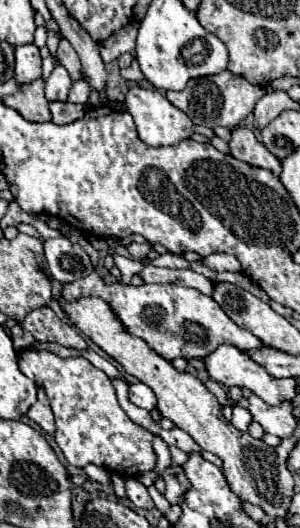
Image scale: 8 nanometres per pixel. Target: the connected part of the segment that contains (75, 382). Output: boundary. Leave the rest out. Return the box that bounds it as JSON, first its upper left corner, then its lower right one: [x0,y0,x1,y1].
[18,350,154,478]

